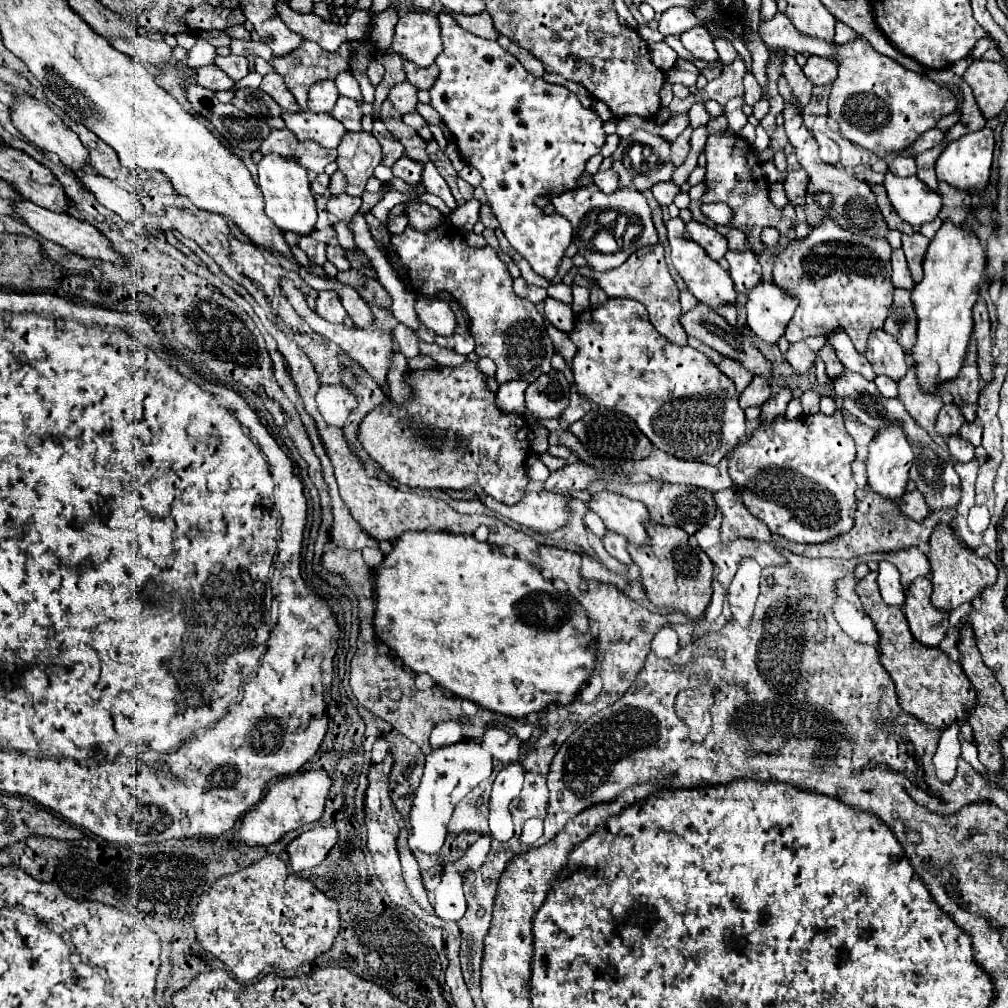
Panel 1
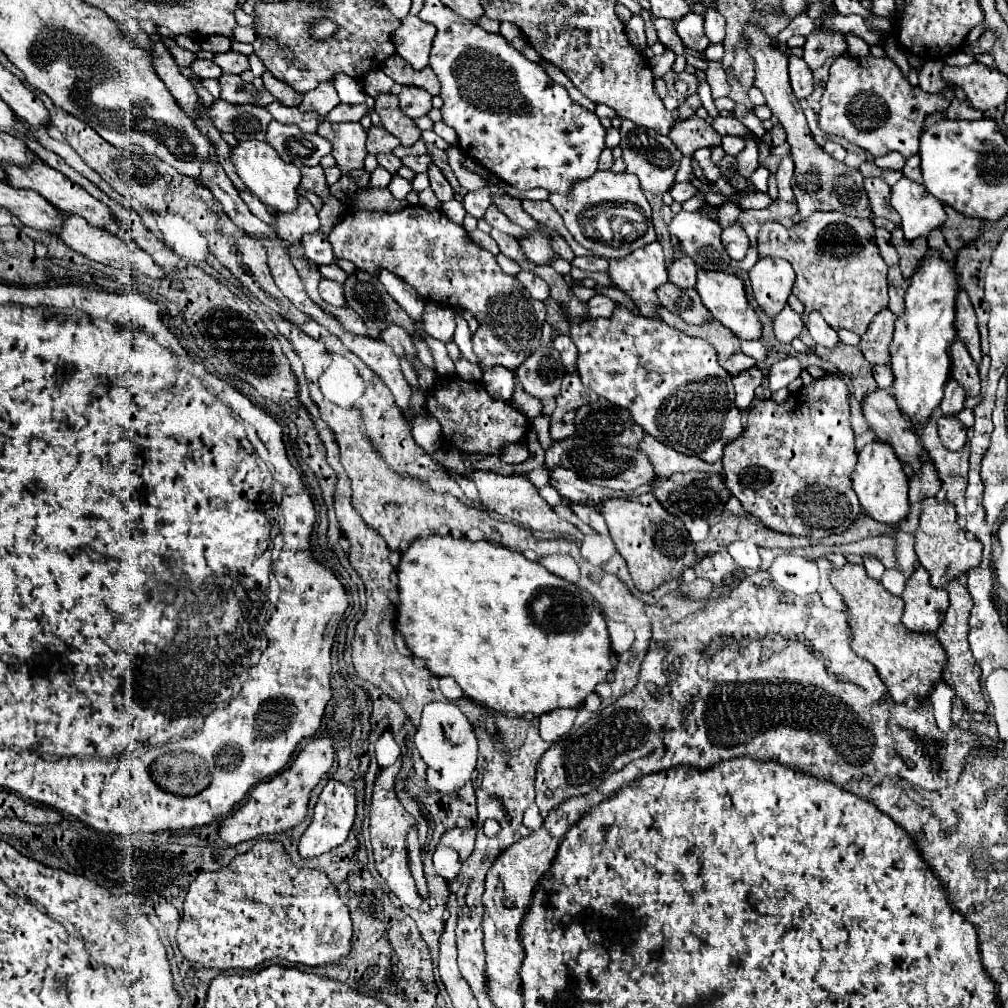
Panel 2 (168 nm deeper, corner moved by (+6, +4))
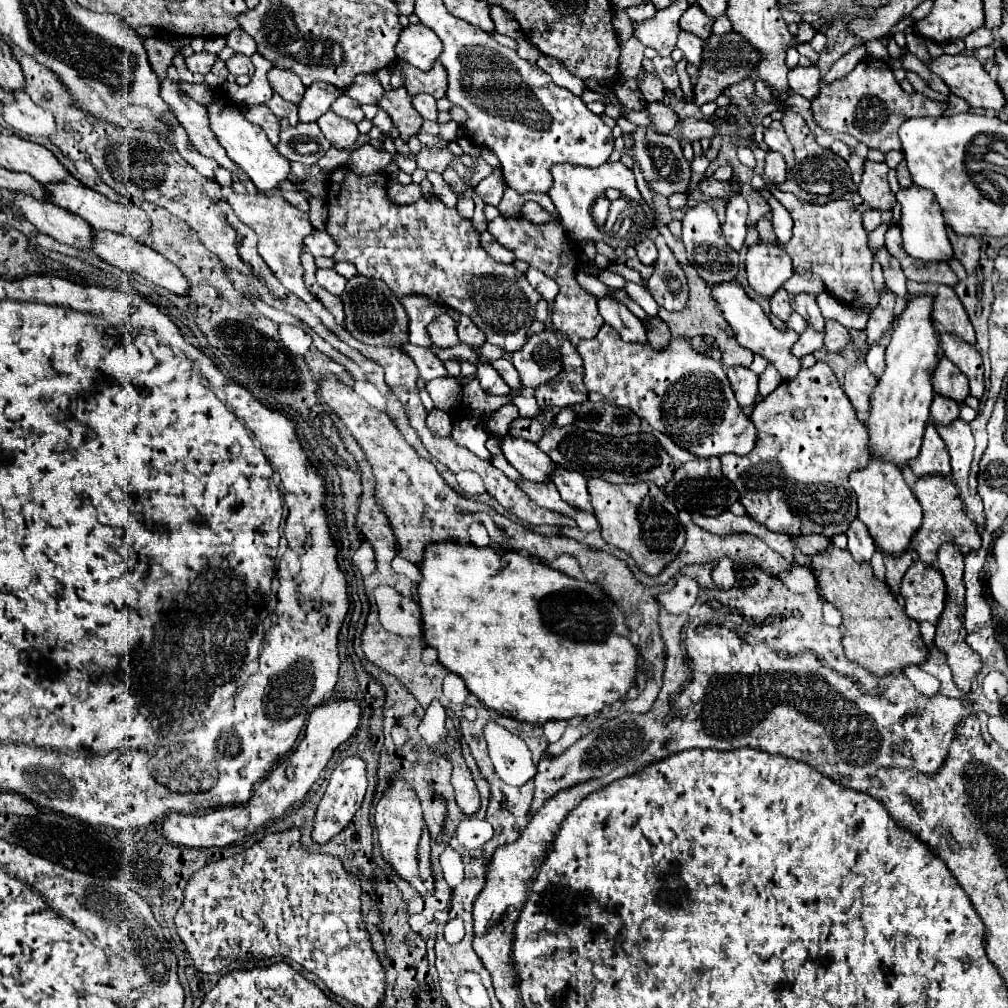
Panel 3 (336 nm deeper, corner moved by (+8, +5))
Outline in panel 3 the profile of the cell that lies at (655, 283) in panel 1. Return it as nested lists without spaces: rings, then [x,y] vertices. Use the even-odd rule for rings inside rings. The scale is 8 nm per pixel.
[[[652,239],[642,241],[636,249],[638,249],[638,259],[640,259],[642,263],[656,263],[656,259],[658,259],[658,249],[656,249],[656,245],[654,245]]]

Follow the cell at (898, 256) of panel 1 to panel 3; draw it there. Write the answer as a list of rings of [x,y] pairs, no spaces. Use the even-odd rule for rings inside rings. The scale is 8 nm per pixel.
[[[870,209],[866,213],[862,213],[862,219],[864,219],[864,229],[866,233],[872,233],[878,225],[886,223],[892,219],[892,211],[876,211],[876,209]]]

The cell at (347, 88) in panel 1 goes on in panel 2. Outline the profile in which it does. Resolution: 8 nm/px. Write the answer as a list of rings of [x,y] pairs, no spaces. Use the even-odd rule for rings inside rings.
[[[338,76],[338,80],[334,80],[334,86],[338,90],[340,102],[344,104],[362,104],[366,100],[366,92],[362,92],[360,82],[352,80],[350,76]]]

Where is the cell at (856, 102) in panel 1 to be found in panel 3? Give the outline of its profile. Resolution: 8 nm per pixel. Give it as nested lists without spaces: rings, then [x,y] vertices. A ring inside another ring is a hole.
[[[866,57],[854,67],[852,73],[832,83],[820,83],[820,93],[812,99],[812,113],[818,127],[834,133],[848,133],[870,149],[878,149],[886,155],[890,151],[902,151],[898,137],[900,125],[912,117],[938,117],[940,101],[928,99],[920,93],[908,95],[898,85],[886,61]]]

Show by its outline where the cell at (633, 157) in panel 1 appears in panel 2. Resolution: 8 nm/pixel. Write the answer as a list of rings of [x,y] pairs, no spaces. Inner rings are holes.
[[[622,120],[620,136],[622,136],[620,146],[622,146],[622,158],[626,162],[626,170],[640,178],[640,184],[646,192],[654,192],[654,194],[668,192],[674,184],[674,176],[680,166],[682,152],[678,152],[678,148],[674,148],[674,144],[670,142],[668,136],[662,136],[650,128],[642,128],[630,120]]]

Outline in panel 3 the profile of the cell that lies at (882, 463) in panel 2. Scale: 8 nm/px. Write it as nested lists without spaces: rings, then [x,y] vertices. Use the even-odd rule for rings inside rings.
[[[872,457],[868,467],[852,471],[850,485],[858,497],[858,519],[868,527],[876,547],[888,555],[900,555],[908,549],[912,533],[922,523],[922,507],[906,485],[902,471],[880,457]]]

